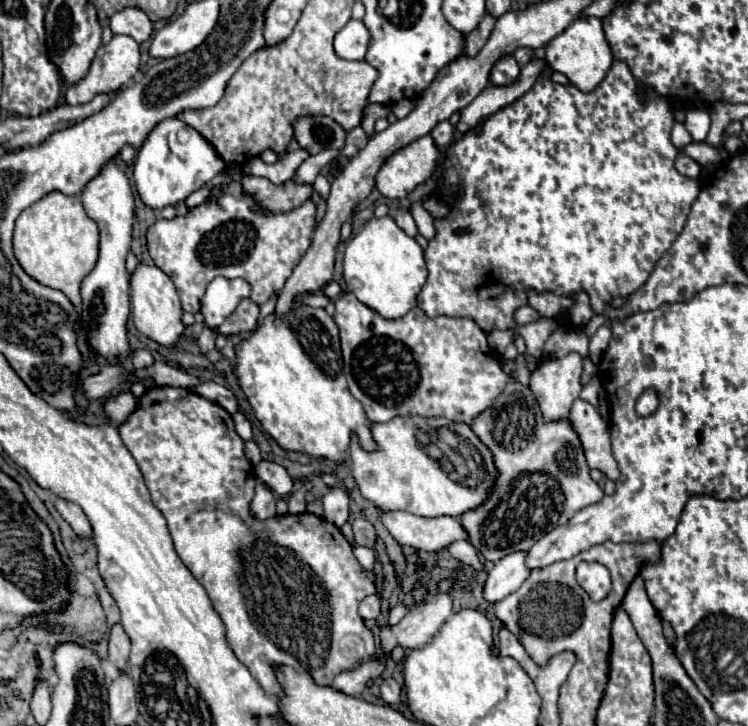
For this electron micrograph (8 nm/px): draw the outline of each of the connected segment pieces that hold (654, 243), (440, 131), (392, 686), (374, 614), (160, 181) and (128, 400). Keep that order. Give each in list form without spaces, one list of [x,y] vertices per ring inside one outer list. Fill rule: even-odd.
[[[622,60],[612,62],[606,78],[598,84],[598,88],[594,88],[592,92],[586,94],[586,102],[584,102],[582,90],[578,90],[576,86],[556,84],[552,80],[552,72],[554,70],[550,66],[546,66],[542,70],[542,74],[538,76],[538,82],[534,82],[534,86],[522,98],[514,100],[512,104],[498,110],[498,114],[492,114],[490,118],[484,120],[480,134],[476,130],[470,130],[470,132],[462,134],[460,140],[456,140],[448,146],[446,160],[442,160],[444,164],[440,162],[440,166],[438,166],[440,176],[436,178],[434,196],[438,200],[442,200],[444,196],[456,196],[456,198],[452,198],[450,212],[446,216],[434,218],[436,236],[428,240],[428,248],[424,250],[424,258],[426,258],[426,266],[428,266],[428,280],[416,298],[416,306],[420,310],[424,310],[424,314],[428,318],[436,318],[436,316],[470,318],[486,334],[490,334],[494,330],[516,330],[518,324],[514,322],[514,310],[528,304],[528,290],[552,292],[558,296],[572,296],[578,292],[586,292],[590,296],[592,310],[596,314],[602,314],[604,306],[612,298],[630,296],[640,286],[644,286],[644,282],[652,274],[660,256],[672,246],[672,242],[682,232],[686,218],[690,214],[690,206],[692,206],[690,202],[694,202],[694,198],[698,196],[700,184],[698,184],[698,180],[682,176],[674,168],[678,150],[670,142],[670,132],[672,132],[672,122],[674,122],[670,102],[666,100],[666,104],[654,104],[654,100],[658,98],[656,92],[652,88],[642,86],[632,76],[626,62],[622,62]]]
[[[448,120],[436,124],[436,126],[430,130],[430,136],[434,138],[434,144],[436,144],[438,148],[446,148],[446,146],[452,142],[452,134],[454,134],[454,126],[452,126]]]
[[[384,678],[380,690],[382,690],[382,698],[386,704],[398,704],[400,702],[400,686],[396,684],[394,678]]]
[[[374,594],[374,596],[366,598],[366,600],[362,600],[362,604],[358,608],[358,614],[362,618],[378,618],[380,616],[380,600],[378,600],[378,596]]]
[[[164,118],[144,140],[134,162],[134,182],[142,202],[154,210],[184,202],[194,190],[206,186],[218,172],[226,168],[226,162],[218,156],[214,146],[206,142],[192,126],[178,118]]]
[[[118,394],[106,404],[106,416],[110,422],[120,426],[126,422],[126,418],[132,414],[134,408],[136,408],[136,398],[132,394]]]

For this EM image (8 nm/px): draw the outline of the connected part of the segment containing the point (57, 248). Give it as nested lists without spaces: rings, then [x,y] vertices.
[[[50,192],[18,216],[14,230],[14,256],[26,274],[44,286],[64,292],[68,300],[80,308],[80,284],[98,260],[98,226],[84,212],[80,196]]]

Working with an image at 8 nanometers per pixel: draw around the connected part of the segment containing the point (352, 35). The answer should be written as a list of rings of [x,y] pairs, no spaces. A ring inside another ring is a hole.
[[[350,20],[334,36],[334,52],[344,60],[364,60],[368,50],[370,34],[360,20]]]

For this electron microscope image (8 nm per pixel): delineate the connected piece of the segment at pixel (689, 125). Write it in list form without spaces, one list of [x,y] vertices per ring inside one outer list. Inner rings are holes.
[[[688,110],[684,126],[692,134],[694,142],[704,142],[710,130],[710,114],[704,110]]]

